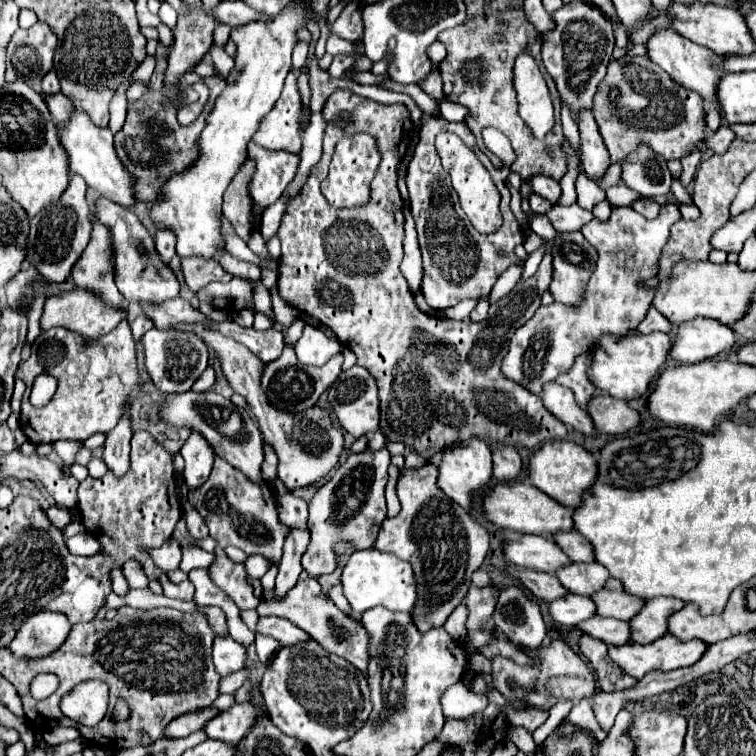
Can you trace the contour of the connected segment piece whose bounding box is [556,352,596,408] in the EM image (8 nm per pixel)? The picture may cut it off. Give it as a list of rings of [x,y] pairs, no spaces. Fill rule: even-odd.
[[[590,352],[578,356],[574,366],[566,374],[560,374],[556,378],[556,382],[560,386],[566,386],[574,392],[576,402],[582,408],[586,408],[586,404],[592,400],[592,396],[596,396],[596,386],[592,384],[590,376],[588,376],[588,368],[590,368]]]

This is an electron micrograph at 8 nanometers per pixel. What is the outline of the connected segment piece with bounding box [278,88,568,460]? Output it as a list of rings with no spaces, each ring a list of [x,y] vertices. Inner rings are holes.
[[[338,88],[338,90],[334,90],[332,96],[326,100],[322,114],[326,116],[326,120],[332,120],[340,110],[350,110],[350,114],[352,114],[352,124],[350,124],[346,130],[340,130],[340,128],[336,128],[336,126],[328,126],[328,128],[326,128],[326,134],[324,134],[324,148],[330,148],[330,144],[336,144],[342,134],[366,132],[366,134],[374,136],[382,160],[380,160],[380,166],[378,166],[376,176],[374,176],[372,186],[370,186],[370,202],[364,204],[364,206],[354,206],[354,208],[334,208],[334,206],[330,206],[330,204],[326,202],[326,198],[320,194],[320,180],[326,176],[328,158],[326,158],[326,156],[320,158],[320,162],[312,168],[312,172],[310,172],[306,184],[300,188],[300,192],[288,200],[286,212],[284,212],[282,222],[280,222],[280,230],[278,230],[278,238],[280,238],[280,242],[282,242],[282,256],[280,256],[280,268],[278,268],[278,288],[280,288],[280,296],[282,296],[290,306],[294,306],[294,308],[306,312],[308,316],[318,318],[322,324],[326,324],[328,328],[332,328],[332,332],[336,334],[336,338],[356,354],[356,358],[358,358],[356,364],[364,366],[364,368],[376,378],[376,384],[378,384],[378,390],[380,390],[380,428],[384,430],[386,438],[392,440],[392,442],[394,442],[394,440],[404,442],[406,446],[410,446],[410,448],[414,448],[418,454],[422,454],[426,460],[428,460],[434,452],[440,452],[440,450],[448,448],[450,444],[458,444],[458,442],[470,440],[470,438],[480,438],[480,440],[484,440],[490,450],[494,450],[498,444],[514,446],[514,448],[530,448],[530,450],[536,450],[536,448],[540,448],[540,446],[542,446],[544,442],[548,442],[548,440],[562,440],[562,438],[568,434],[564,422],[560,422],[554,414],[550,414],[550,412],[542,406],[542,400],[540,400],[538,396],[534,396],[534,394],[526,392],[522,386],[518,386],[518,384],[506,380],[506,378],[502,376],[502,372],[500,372],[500,362],[502,362],[502,358],[506,356],[506,348],[508,348],[508,344],[510,344],[512,334],[516,332],[518,326],[522,326],[526,320],[530,320],[530,318],[534,316],[534,312],[536,312],[538,306],[540,306],[542,294],[550,288],[550,282],[552,282],[552,254],[550,254],[550,252],[544,254],[544,258],[542,258],[542,262],[540,262],[540,268],[538,268],[538,272],[536,272],[532,278],[528,278],[528,280],[524,280],[524,282],[518,282],[518,284],[514,286],[514,290],[512,290],[506,298],[502,298],[500,302],[496,302],[496,304],[490,306],[490,312],[488,312],[488,320],[486,320],[486,322],[472,322],[472,320],[468,320],[468,318],[466,318],[466,320],[436,318],[436,316],[424,314],[424,312],[416,306],[414,294],[410,292],[408,282],[406,282],[406,278],[404,278],[402,272],[400,272],[400,262],[402,262],[402,256],[404,256],[404,204],[402,204],[400,192],[398,192],[398,188],[396,188],[396,168],[398,168],[398,164],[402,162],[402,158],[404,158],[404,154],[406,154],[406,148],[408,148],[408,134],[410,134],[410,130],[412,130],[412,120],[410,120],[408,108],[406,108],[404,104],[390,104],[390,106],[388,106],[388,104],[380,104],[380,102],[362,98],[362,96],[354,94],[352,90],[342,90],[342,88]]]

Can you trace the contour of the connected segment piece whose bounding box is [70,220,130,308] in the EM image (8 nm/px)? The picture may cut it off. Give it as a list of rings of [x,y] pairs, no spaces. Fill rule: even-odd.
[[[94,222],[94,230],[86,250],[80,254],[78,262],[70,272],[70,280],[76,286],[96,290],[106,304],[118,304],[118,308],[128,308],[126,300],[114,284],[114,248],[110,240],[110,230],[102,222]]]

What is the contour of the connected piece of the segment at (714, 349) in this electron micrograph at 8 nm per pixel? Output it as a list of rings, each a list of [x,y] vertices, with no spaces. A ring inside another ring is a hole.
[[[698,318],[690,324],[680,324],[674,340],[670,356],[682,364],[696,364],[720,352],[730,352],[736,346],[736,332],[718,320]]]

